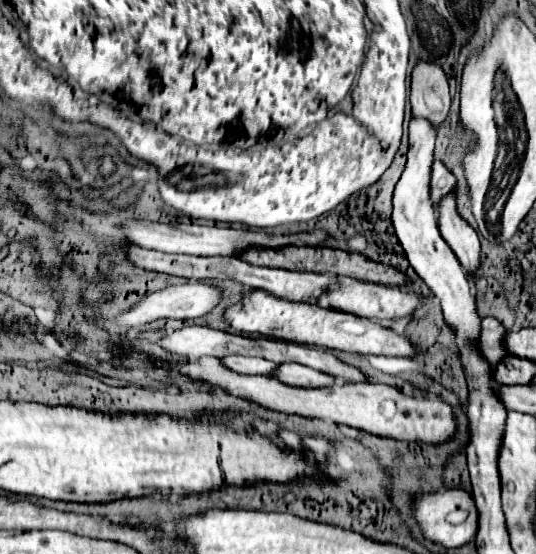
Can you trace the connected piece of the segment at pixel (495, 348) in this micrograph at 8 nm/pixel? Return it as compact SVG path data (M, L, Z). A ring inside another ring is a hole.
M481 318L481 332L477 338L477 350L485 358L485 362L489 362L491 366L493 366L493 362L499 362L503 356L507 356L503 342L499 342L505 332L507 330L495 318Z

